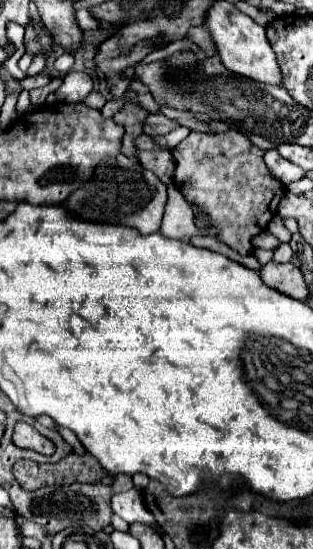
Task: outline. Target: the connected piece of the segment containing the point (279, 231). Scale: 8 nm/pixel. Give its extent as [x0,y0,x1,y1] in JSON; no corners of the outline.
[268,216,292,242]

